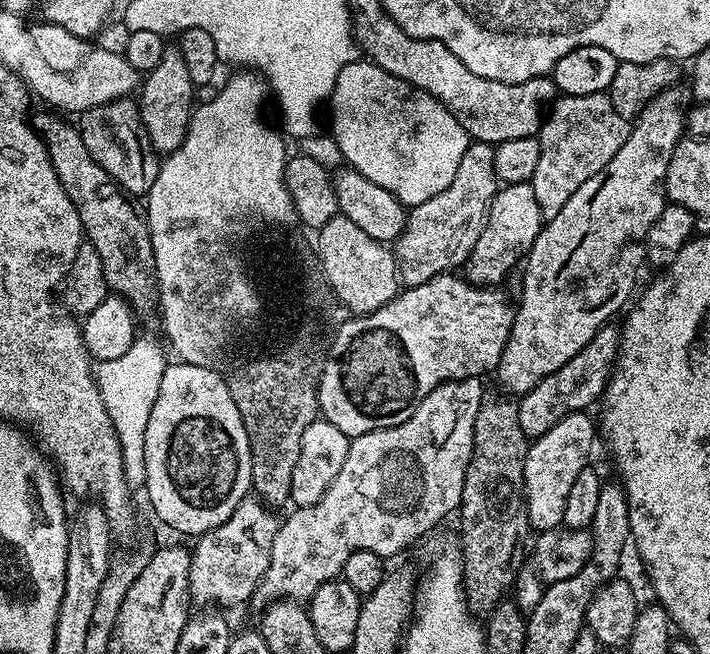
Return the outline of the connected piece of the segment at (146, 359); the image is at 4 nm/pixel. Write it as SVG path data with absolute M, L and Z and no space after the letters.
M137 338L119 358L110 361L99 361L95 365L96 389L102 394L102 402L106 402L106 414L110 414L110 422L114 422L114 430L118 434L118 442L123 452L123 472L131 489L141 489L146 478L146 422L150 422L150 410L154 410L154 402L158 399L158 386L162 386L162 374L166 367L164 352L156 340Z

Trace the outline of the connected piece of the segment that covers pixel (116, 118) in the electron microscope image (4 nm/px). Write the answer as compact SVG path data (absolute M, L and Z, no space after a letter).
M132 98L115 100L102 106L94 106L79 117L80 137L86 142L86 150L114 178L129 197L147 197L161 169L161 157L148 140L140 117L137 101Z

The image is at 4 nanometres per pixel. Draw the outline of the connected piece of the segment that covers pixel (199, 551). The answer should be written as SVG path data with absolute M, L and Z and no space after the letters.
M255 495L245 496L244 501L236 507L234 514L226 518L217 528L211 528L203 536L195 541L196 548L191 549L192 561L190 562L190 574L188 575L188 595L191 603L196 606L208 606L213 600L213 605L240 604L243 600L253 599L256 587L260 585L260 579L266 574L270 566L270 550L274 546L274 534L278 534L281 521L276 520L277 513L268 505L257 500Z

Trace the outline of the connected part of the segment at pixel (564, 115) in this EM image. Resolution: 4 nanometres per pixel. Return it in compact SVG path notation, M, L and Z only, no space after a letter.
M603 92L585 96L561 95L551 105L540 125L538 166L530 181L538 210L545 221L554 218L574 190L586 182L586 178L594 178L594 174L622 150L622 142L626 142L629 131L630 122L614 110L610 98Z

